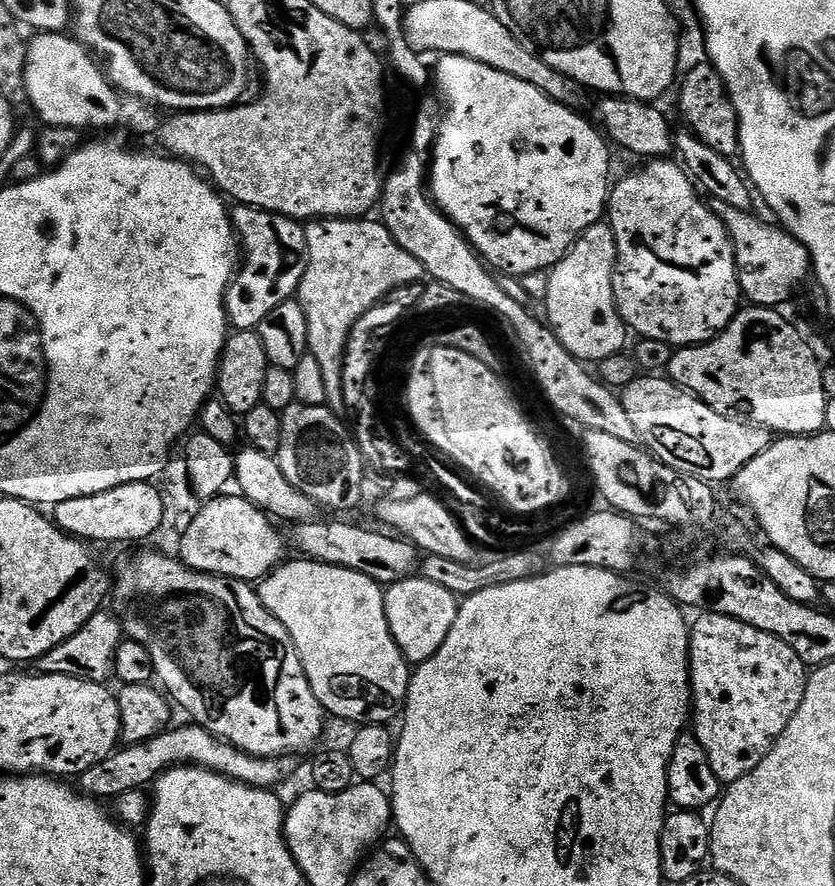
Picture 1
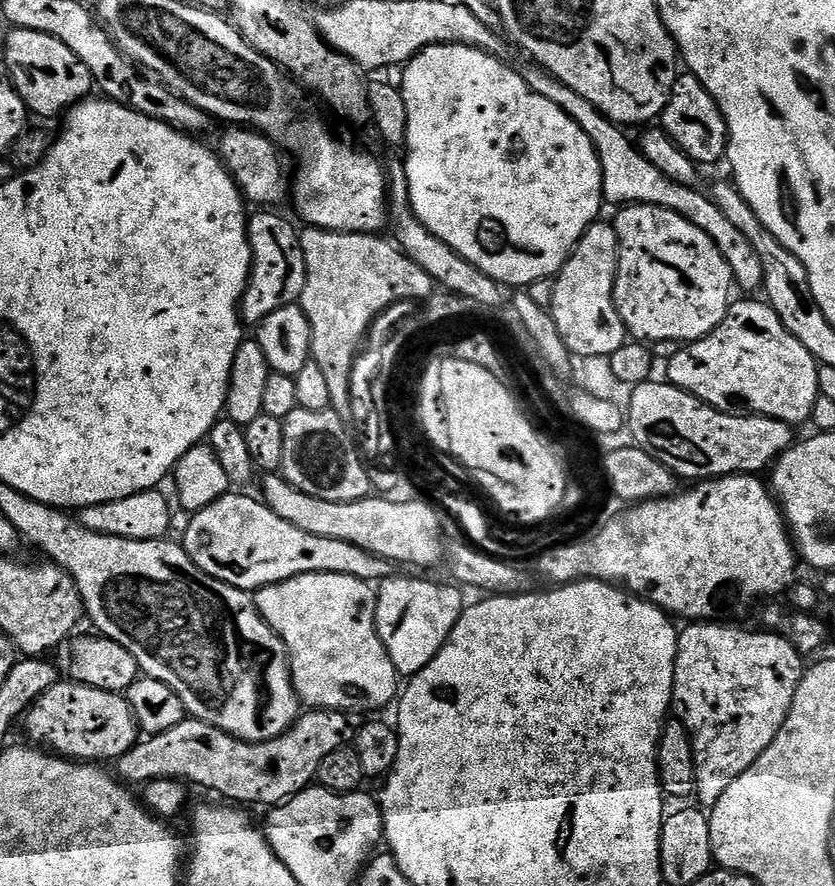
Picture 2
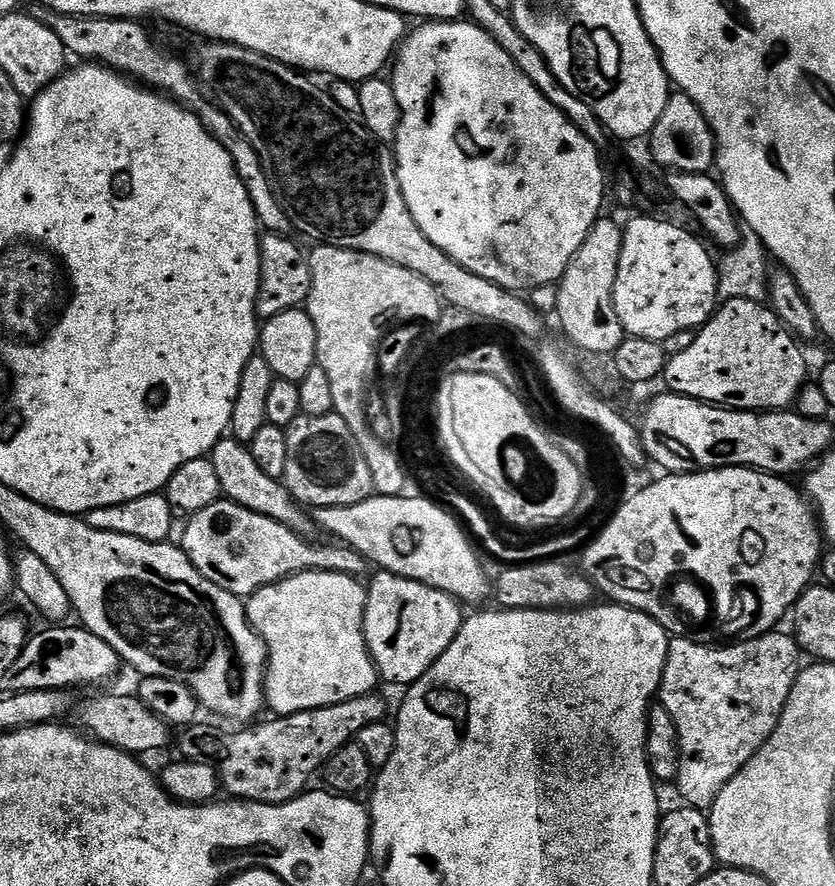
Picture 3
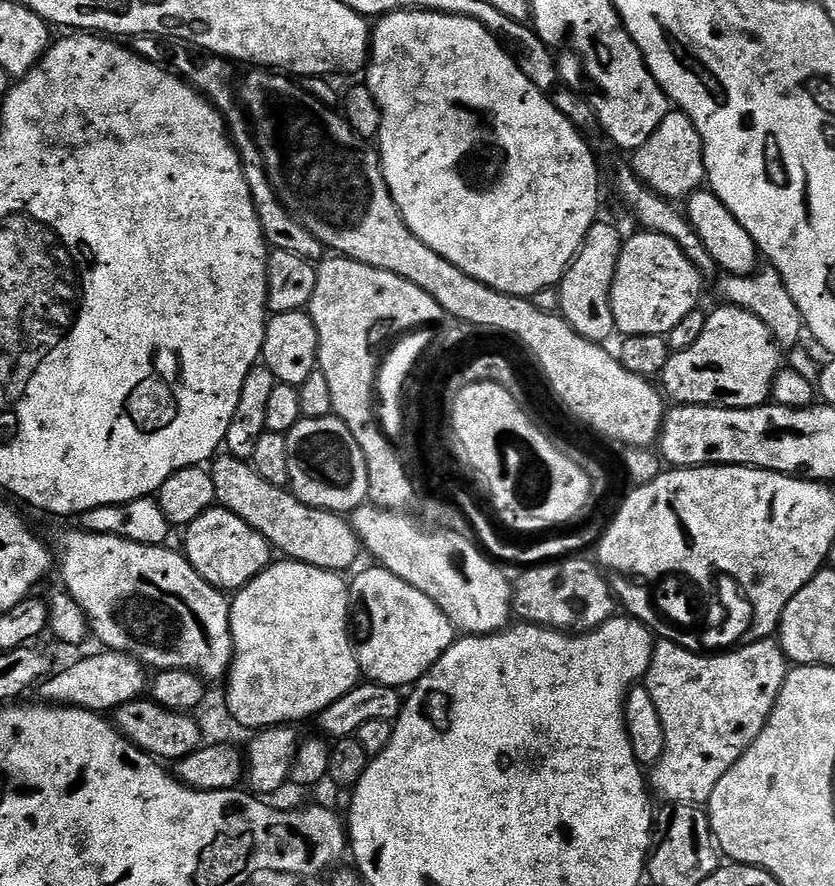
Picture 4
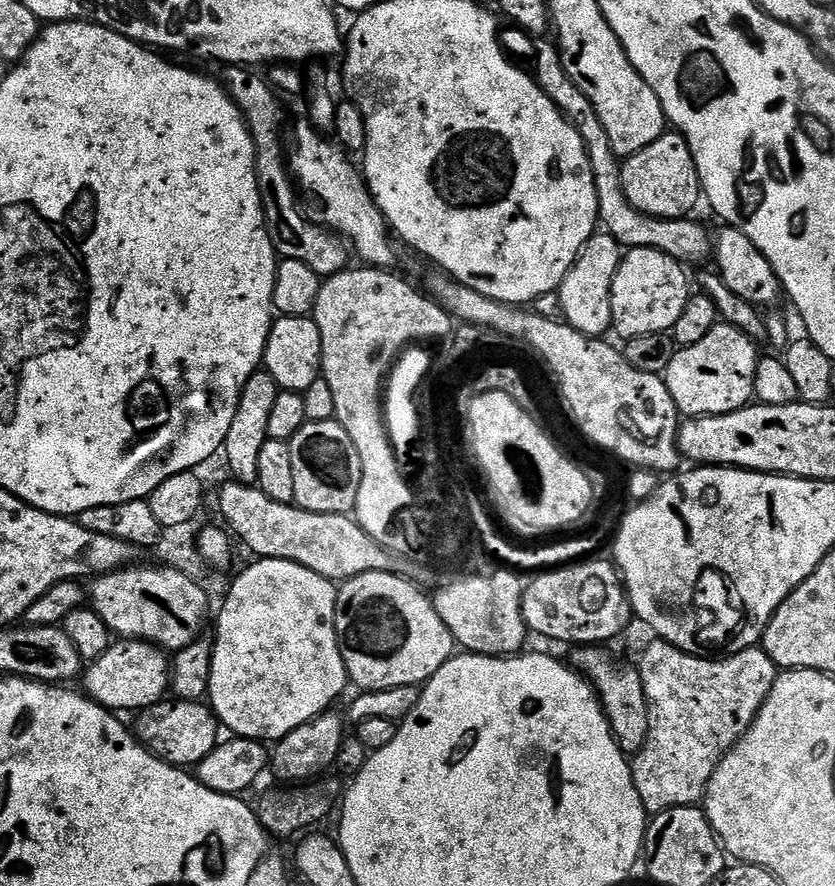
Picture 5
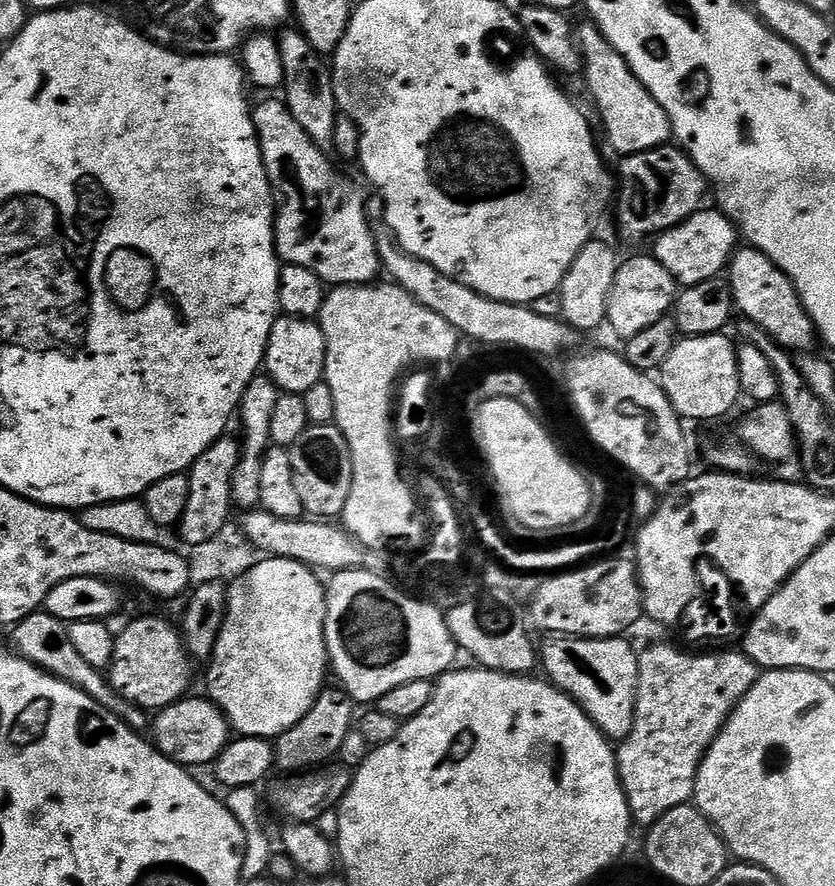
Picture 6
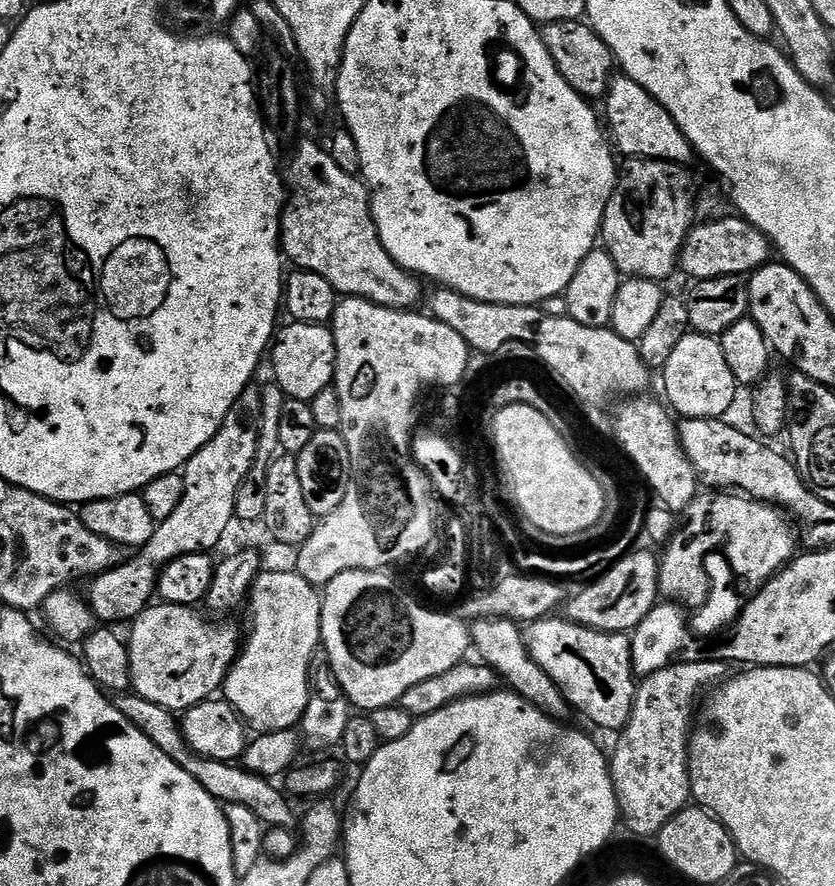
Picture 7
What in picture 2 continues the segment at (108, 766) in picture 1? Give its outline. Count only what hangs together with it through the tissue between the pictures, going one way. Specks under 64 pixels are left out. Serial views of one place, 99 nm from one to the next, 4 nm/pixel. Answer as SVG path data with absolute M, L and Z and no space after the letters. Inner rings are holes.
M338 708L305 711L281 736L273 740L260 740L257 744L239 740L201 720L186 718L178 722L178 726L170 726L170 730L141 739L115 761L114 772L128 786L143 786L158 778L170 778L209 788L225 796L220 797L225 801L240 806L279 806L309 787L315 781L322 758L333 750L351 745L357 731L357 717Z

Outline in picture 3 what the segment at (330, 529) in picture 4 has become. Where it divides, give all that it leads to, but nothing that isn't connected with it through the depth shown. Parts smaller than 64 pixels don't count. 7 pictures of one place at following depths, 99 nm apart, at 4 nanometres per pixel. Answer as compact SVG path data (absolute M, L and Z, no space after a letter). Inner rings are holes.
M225 436L209 452L208 459L217 471L221 493L227 499L264 517L274 518L305 538L313 535L312 532L315 533L315 521L304 516L301 505L292 498L288 488L281 481L270 478L259 469L258 462L255 462L247 445L237 442L231 436Z

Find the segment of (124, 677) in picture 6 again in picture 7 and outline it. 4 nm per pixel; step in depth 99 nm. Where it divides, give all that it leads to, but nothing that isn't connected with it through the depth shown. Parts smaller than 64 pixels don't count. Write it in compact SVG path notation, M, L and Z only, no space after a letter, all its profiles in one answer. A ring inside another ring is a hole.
M153 602L131 621L132 633L127 633L126 643L130 656L130 674L132 675L131 691L137 696L146 698L166 710L183 714L188 709L198 706L204 700L213 699L223 689L224 679L232 669L232 663L242 651L242 632L228 622L211 624L199 616L195 607L187 608L177 604Z

